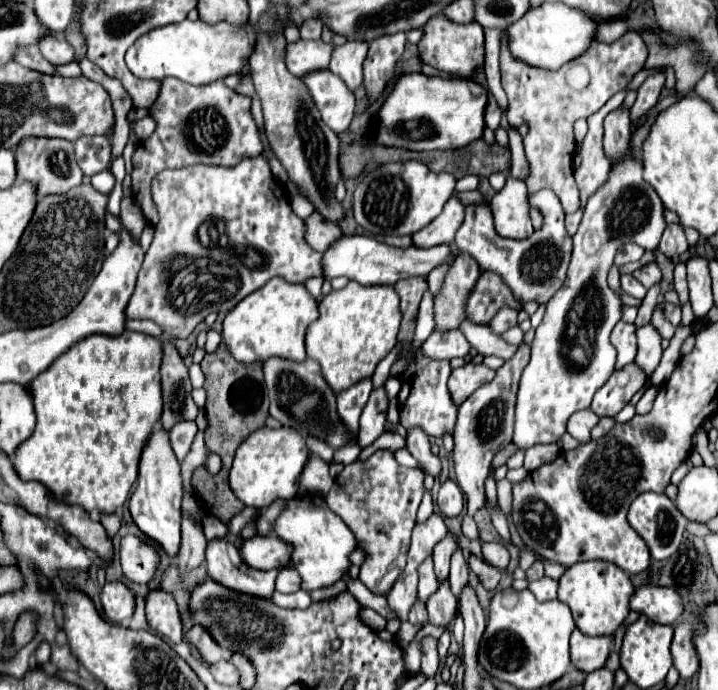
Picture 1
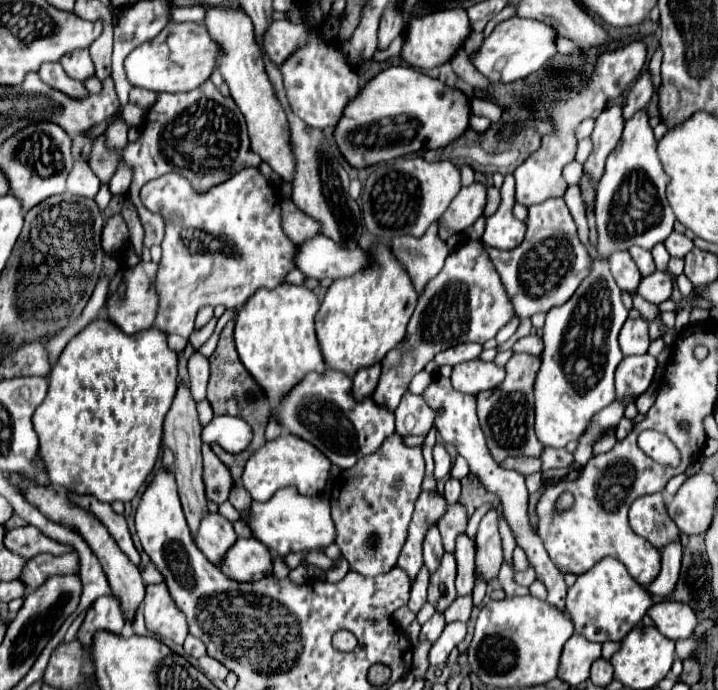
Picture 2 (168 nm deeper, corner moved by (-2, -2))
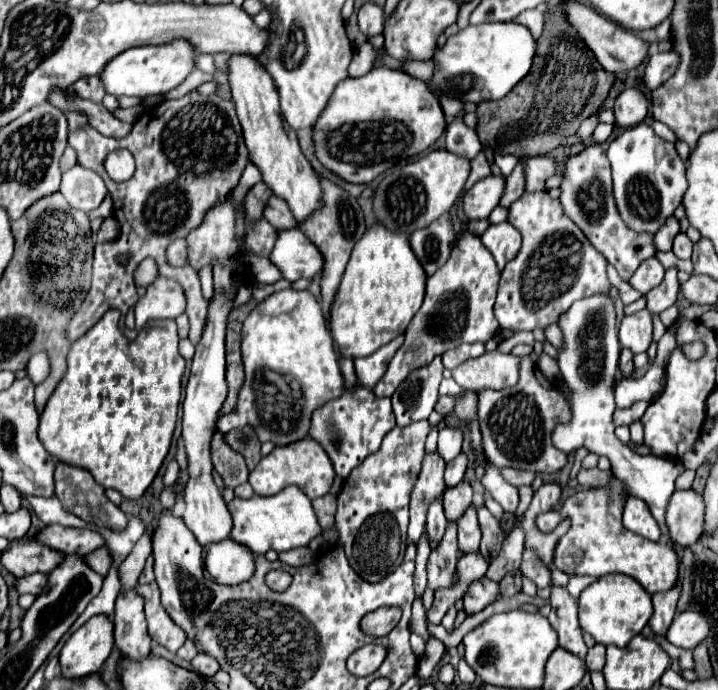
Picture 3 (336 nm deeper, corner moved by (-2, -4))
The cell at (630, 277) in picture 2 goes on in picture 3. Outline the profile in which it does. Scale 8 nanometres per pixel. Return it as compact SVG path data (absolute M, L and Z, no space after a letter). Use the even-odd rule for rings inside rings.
M591 144L579 154L573 154L565 162L563 182L561 182L561 196L559 196L565 214L581 228L587 240L593 244L597 252L601 252L611 266L619 272L623 280L629 280L639 264L655 254L653 234L647 232L631 232L627 224L623 224L613 198L613 184L611 184L611 168L607 152L601 144Z

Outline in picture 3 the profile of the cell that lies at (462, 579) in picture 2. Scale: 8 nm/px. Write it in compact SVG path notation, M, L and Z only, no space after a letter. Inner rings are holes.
M471 504L463 516L457 520L459 524L459 550L469 554L469 552L479 552L479 542L481 542L481 528L477 520L477 508Z

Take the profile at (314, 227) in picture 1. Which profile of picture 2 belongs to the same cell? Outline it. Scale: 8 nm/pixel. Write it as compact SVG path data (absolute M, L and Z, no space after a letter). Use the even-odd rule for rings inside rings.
M283 202L283 230L295 242L307 242L307 238L315 238L319 234L319 224L313 218L307 218L293 202Z

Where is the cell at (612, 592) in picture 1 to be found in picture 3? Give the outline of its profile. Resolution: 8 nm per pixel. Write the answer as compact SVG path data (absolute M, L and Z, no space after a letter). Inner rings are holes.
M609 574L593 582L579 596L579 622L585 632L593 636L599 644L615 644L625 648L633 636L637 636L653 616L651 596L645 588L641 588L631 576L625 574Z

